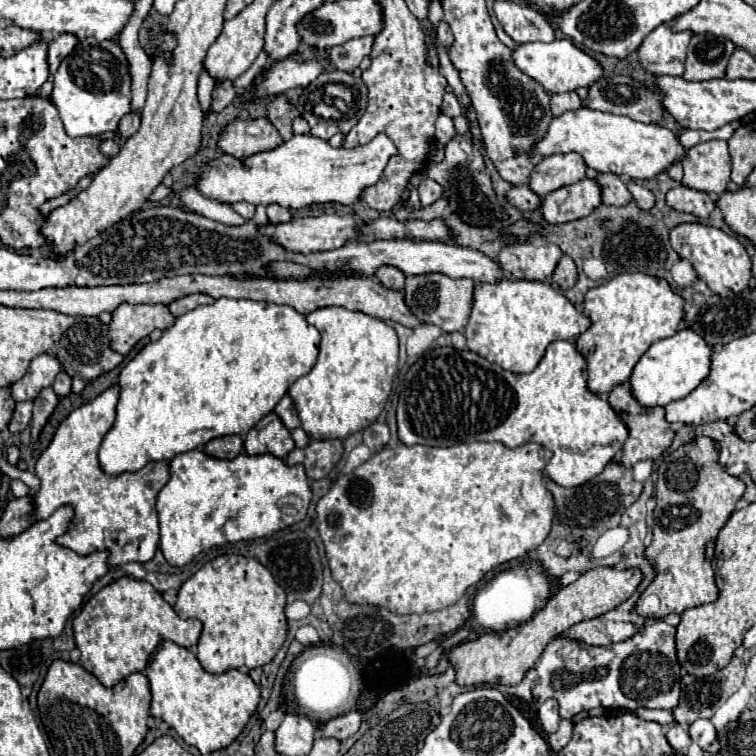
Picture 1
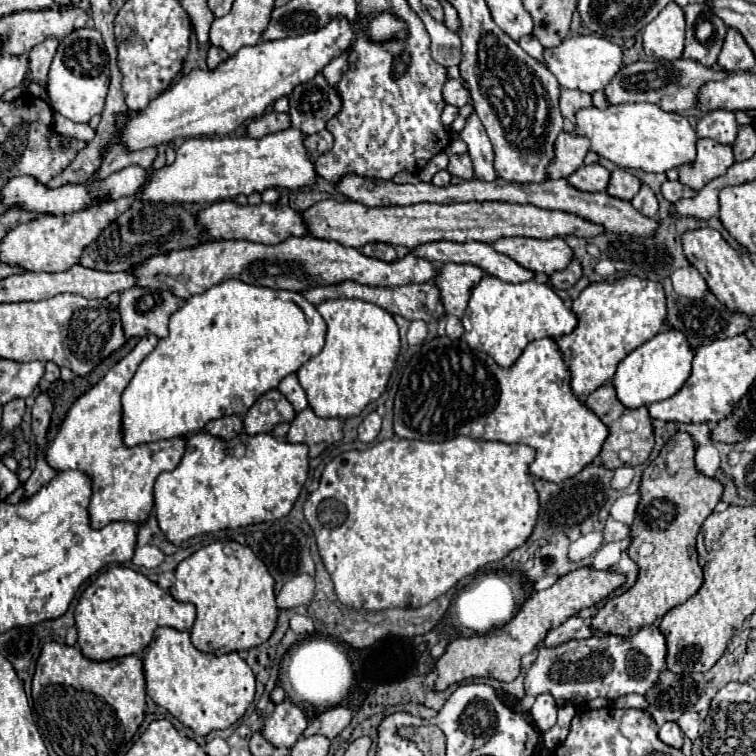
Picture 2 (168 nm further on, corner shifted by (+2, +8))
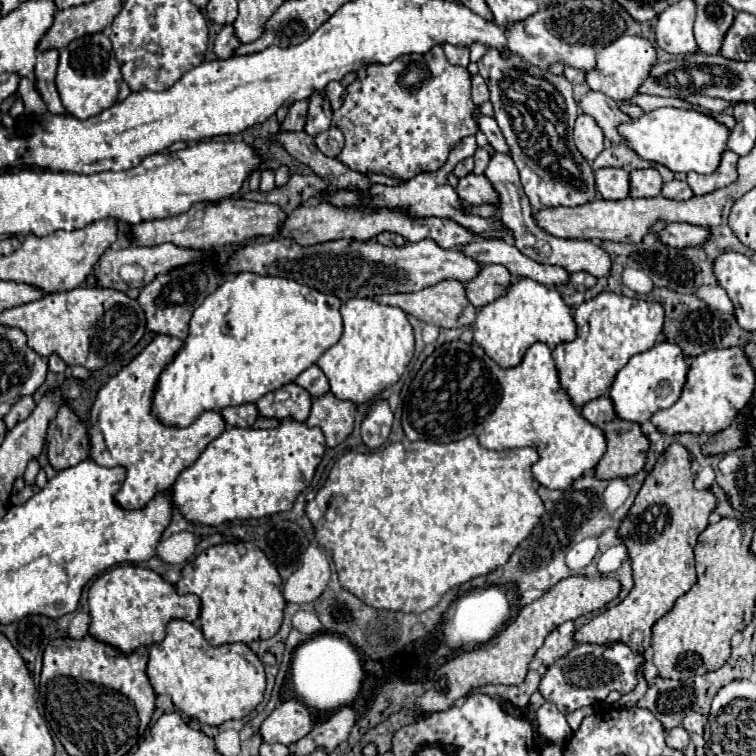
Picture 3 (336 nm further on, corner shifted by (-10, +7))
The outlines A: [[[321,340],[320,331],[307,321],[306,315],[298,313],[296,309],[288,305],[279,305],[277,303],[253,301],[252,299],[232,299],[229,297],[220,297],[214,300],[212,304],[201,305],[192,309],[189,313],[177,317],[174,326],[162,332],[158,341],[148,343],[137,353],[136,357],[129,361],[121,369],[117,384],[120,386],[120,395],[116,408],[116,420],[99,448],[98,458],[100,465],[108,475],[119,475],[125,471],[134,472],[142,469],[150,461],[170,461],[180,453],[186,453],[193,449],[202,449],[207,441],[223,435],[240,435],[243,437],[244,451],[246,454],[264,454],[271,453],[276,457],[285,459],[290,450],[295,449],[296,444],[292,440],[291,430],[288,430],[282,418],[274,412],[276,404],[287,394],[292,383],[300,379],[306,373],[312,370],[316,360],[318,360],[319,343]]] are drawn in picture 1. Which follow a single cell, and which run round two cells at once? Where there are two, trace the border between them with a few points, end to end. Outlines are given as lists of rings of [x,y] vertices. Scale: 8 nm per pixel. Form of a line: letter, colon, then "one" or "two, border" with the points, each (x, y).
A: two, border (273, 410), (268, 412), (244, 438)

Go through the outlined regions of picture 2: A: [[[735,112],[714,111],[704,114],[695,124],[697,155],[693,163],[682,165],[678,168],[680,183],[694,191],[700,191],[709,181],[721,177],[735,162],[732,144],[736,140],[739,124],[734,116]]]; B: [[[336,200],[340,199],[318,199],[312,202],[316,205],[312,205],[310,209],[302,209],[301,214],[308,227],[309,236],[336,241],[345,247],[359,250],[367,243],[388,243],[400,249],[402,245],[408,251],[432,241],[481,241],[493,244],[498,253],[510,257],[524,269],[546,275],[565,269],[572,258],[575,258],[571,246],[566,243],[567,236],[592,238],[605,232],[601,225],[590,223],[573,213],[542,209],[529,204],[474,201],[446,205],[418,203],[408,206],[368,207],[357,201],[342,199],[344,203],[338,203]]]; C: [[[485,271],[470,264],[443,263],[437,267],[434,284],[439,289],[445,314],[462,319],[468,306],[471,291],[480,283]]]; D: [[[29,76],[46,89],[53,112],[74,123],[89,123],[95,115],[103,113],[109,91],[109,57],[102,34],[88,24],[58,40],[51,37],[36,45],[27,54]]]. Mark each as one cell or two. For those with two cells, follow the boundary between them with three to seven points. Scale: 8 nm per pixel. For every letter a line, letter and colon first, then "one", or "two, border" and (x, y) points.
A: two, border (698, 138), (713, 138), (717, 142), (731, 146)
B: two, border (564, 238), (561, 236), (552, 236), (545, 239), (528, 236), (502, 236), (493, 244)
C: one
D: two, border (59, 40), (46, 76), (46, 88)

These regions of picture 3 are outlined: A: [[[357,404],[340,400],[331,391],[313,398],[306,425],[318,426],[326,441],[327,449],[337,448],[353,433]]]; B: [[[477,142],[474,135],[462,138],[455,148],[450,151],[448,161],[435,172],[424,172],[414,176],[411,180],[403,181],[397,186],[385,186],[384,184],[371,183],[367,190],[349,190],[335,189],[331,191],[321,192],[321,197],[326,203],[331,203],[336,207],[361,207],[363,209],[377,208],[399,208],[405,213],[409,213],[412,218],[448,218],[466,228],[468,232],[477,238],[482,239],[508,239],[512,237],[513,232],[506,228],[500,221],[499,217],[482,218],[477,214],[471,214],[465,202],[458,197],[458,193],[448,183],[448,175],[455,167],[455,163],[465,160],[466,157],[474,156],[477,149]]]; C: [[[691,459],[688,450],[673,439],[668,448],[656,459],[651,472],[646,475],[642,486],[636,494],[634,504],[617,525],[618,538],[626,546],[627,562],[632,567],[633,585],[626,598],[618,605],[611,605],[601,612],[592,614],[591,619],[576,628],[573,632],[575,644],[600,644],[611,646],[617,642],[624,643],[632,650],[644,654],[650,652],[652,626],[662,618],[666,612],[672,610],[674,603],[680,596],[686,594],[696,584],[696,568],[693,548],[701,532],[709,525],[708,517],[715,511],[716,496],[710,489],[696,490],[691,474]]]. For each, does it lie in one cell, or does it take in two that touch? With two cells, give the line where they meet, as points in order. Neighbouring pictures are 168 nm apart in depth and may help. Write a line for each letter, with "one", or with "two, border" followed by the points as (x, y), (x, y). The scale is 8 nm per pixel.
A: one
B: one
C: one

